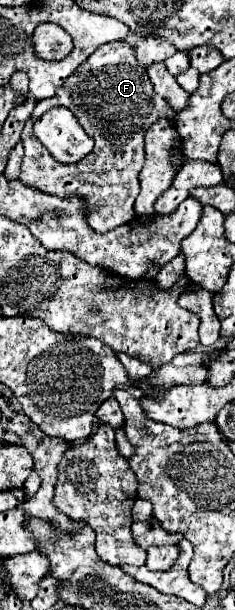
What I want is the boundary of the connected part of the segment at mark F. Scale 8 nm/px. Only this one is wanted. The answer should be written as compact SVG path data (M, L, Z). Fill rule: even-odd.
M115 41L99 47L67 81L57 89L55 97L39 101L33 115L25 123L21 141L25 145L23 165L19 179L35 185L51 195L83 195L89 203L89 225L97 233L107 233L135 217L133 203L139 195L137 175L143 167L143 135L159 117L171 119L173 111L167 109L165 99L153 91L147 71L139 67L135 47L127 41ZM55 105L65 105L79 119L83 129L95 139L93 151L77 163L63 165L33 135L33 123Z

